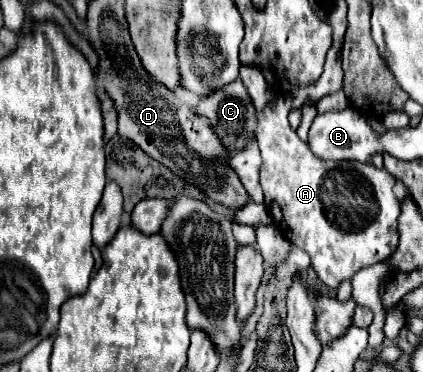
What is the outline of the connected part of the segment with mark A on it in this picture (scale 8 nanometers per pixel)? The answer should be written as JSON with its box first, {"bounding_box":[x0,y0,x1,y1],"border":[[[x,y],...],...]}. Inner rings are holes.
{"bounding_box":[256,51,400,287],"border":[[[328,51],[326,65],[322,77],[312,87],[298,87],[290,95],[280,95],[274,107],[264,107],[258,113],[258,127],[256,139],[262,151],[262,165],[260,165],[260,185],[264,191],[264,203],[272,213],[276,225],[280,225],[282,233],[292,239],[292,243],[300,249],[306,249],[312,259],[312,269],[316,275],[330,287],[338,287],[342,279],[352,279],[362,267],[374,265],[390,257],[398,245],[398,215],[400,215],[400,201],[394,195],[396,179],[386,171],[378,169],[372,163],[360,165],[360,161],[322,161],[308,151],[308,145],[294,133],[288,123],[290,109],[300,109],[306,97],[322,99],[328,93],[342,89],[342,67],[340,67],[340,51]]]}

